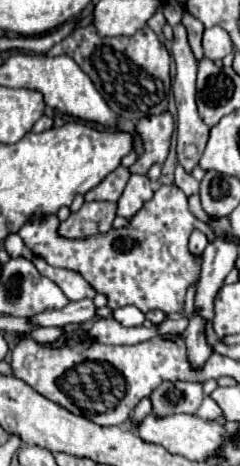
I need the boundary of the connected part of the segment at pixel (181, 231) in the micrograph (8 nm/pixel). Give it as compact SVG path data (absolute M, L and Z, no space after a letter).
M161 186L151 200L147 200L143 204L143 208L129 220L129 226L117 230L109 230L107 234L97 234L93 238L85 238L85 240L63 240L57 234L57 226L59 226L59 218L53 216L31 216L19 230L19 236L23 238L25 246L33 250L33 254L41 256L47 260L47 264L51 266L59 266L59 268L69 268L79 272L97 292L105 294L109 300L109 308L117 310L123 306L137 306L143 314L149 310L163 310L167 314L175 314L183 308L183 300L185 300L185 292L189 288L189 284L193 284L199 278L199 270L201 270L201 260L195 260L189 254L187 242L191 232L195 230L195 226L205 234L205 236L213 236L209 234L209 226L199 226L199 222L195 220L195 216L189 210L187 204L187 196L183 190L179 190L177 186Z

